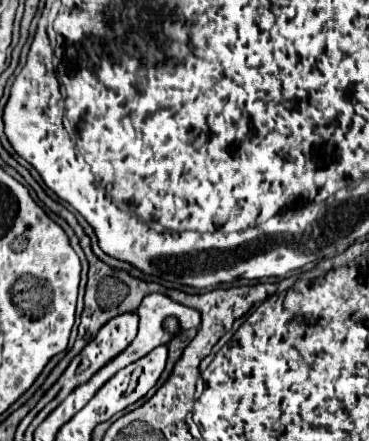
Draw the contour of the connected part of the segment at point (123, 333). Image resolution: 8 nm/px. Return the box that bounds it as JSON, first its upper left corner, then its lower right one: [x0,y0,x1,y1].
[72,311,138,373]

